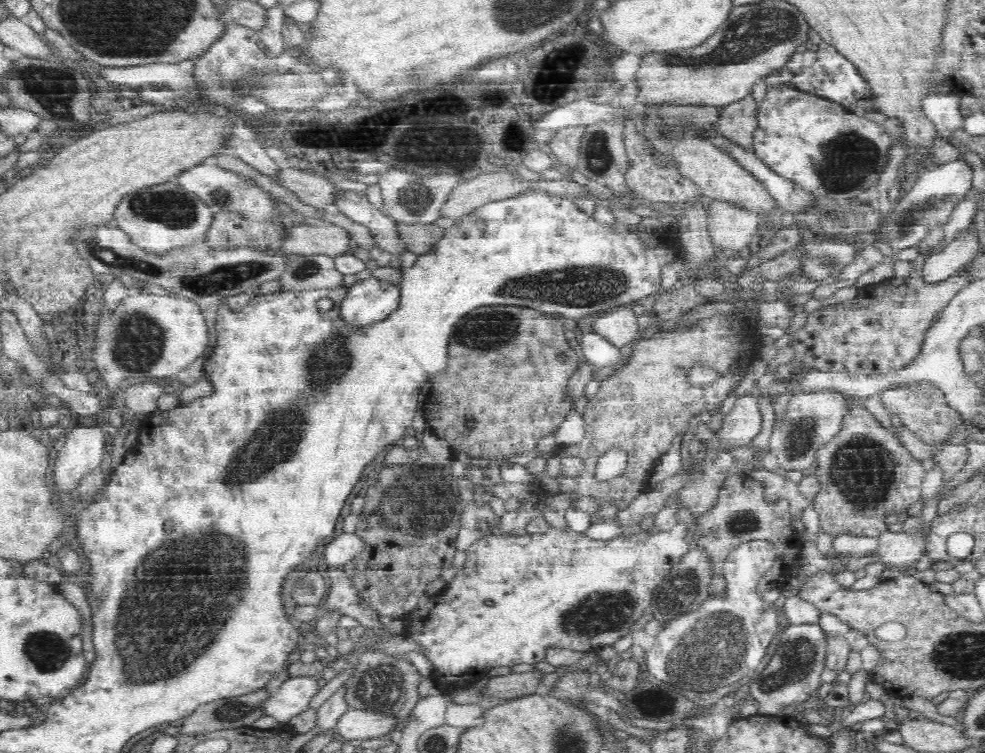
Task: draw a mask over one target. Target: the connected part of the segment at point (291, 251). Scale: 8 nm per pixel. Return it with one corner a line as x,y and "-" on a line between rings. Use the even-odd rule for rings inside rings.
322,222
317,226
311,226
311,224
292,226
278,251
292,257
325,254
334,258
353,248
353,242
346,230
335,224

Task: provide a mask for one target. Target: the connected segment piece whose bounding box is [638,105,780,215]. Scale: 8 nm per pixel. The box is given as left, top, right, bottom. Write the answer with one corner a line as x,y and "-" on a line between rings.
662,105
662,106
647,106
642,109
642,115
644,115
644,120
642,120
641,127
638,131
640,131
640,134
643,136
646,136
648,139
651,140
653,146
655,146
655,150
660,151
660,157
662,157
661,165
665,165
666,163
669,163
670,161
676,161
679,165
679,173
688,180
691,180
698,186
700,189
702,196
709,196
714,201
728,201
732,202
734,205
741,206
742,209
748,210
748,212
754,212
758,215
760,214
770,214
770,212
774,212
776,208
780,208
777,204
777,201
775,198
768,192
768,189
758,180
750,171
746,171
742,165
734,157
728,155
726,151
721,150
718,146
715,146
709,138
707,138
706,134
714,134
714,132
717,132
716,130
716,122
720,120
720,112
722,112
722,107
717,106
708,106
708,105

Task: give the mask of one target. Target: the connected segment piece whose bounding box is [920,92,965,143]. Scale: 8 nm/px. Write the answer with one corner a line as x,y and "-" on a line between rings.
930,94
924,96
920,103
924,109
924,116
934,123
939,136
947,143
950,131
956,130
956,126
963,128
965,116
960,114
960,94

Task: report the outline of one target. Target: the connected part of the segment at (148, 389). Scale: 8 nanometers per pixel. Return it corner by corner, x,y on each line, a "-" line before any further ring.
140,382
124,390
124,402
134,413
154,413
159,410
158,399
163,397
165,382

